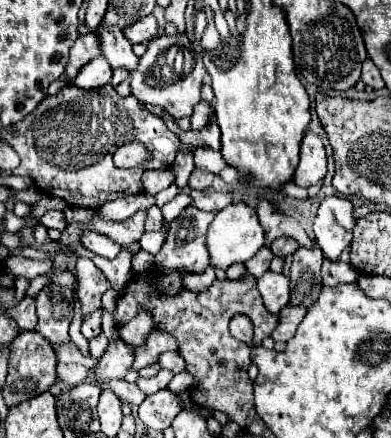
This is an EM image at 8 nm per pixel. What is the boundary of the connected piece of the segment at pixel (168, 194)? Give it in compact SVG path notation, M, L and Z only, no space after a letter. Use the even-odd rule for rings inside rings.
M174 183L170 187L158 192L154 197L156 199L156 205L162 208L166 203L171 201L178 194L178 188Z

